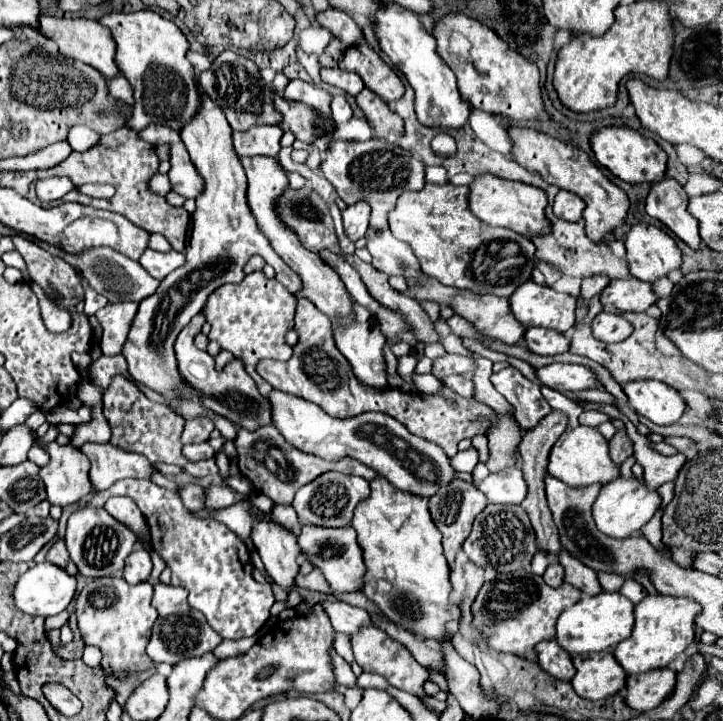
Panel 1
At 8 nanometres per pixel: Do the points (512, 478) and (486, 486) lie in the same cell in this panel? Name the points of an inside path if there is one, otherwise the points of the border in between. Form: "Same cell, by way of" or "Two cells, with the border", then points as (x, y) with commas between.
Same cell, by way of (499, 483)

